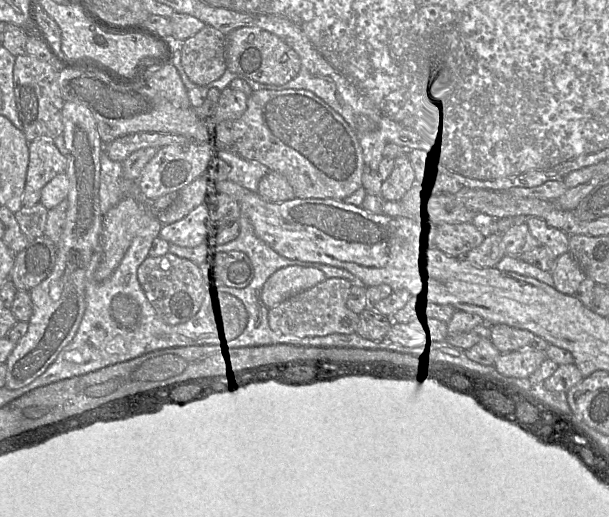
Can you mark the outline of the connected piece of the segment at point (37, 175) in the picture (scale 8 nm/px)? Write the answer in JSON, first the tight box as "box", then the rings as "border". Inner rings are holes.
{"box":[23,138,68,206],"border":[[[37,138],[29,143],[29,163],[23,193],[23,206],[40,203],[43,187],[56,175],[65,173],[68,159],[49,138]]]}

